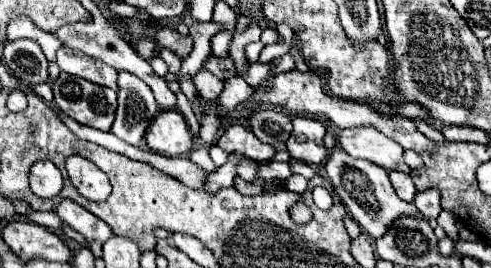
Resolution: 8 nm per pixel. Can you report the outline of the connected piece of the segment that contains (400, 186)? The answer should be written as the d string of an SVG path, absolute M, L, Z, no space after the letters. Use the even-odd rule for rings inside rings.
M389 172L389 178L391 178L391 184L393 184L395 192L399 194L399 198L403 198L405 202L413 202L413 198L417 194L413 178L403 172Z

